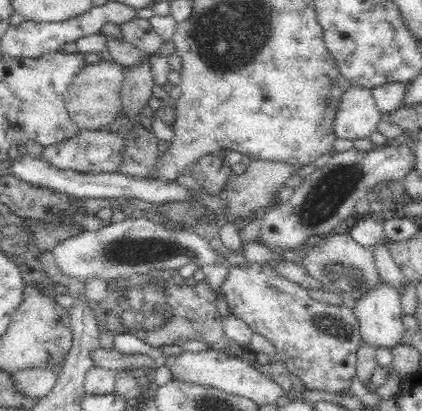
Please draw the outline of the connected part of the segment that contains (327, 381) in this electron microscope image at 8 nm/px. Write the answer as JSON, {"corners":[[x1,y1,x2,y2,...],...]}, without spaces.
{"corners":[[247,262,244,266,230,265,217,292,223,295,230,315,242,319,254,333,269,340,276,349,277,360,283,362,292,374,300,378,306,388,340,395,344,388,350,387,350,380,357,373,356,350,363,340,350,303,334,306,318,302,310,296,307,288,278,274,272,266,256,262]]}

